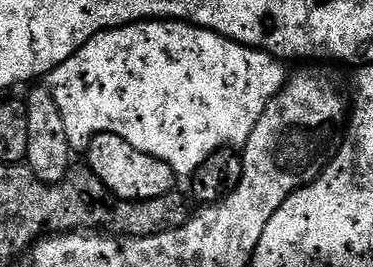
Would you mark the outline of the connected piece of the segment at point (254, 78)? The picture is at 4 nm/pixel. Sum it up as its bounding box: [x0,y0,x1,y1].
[47,20,287,176]

